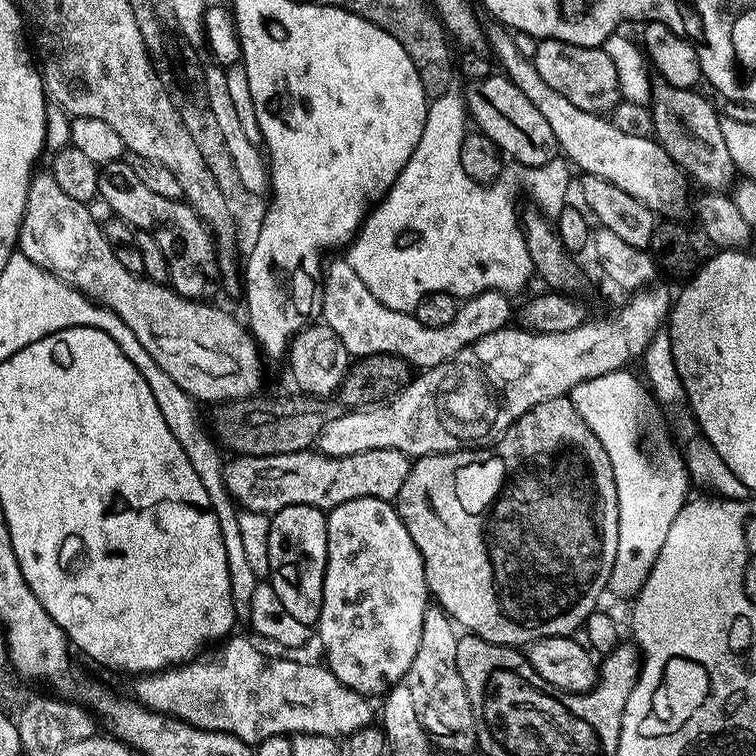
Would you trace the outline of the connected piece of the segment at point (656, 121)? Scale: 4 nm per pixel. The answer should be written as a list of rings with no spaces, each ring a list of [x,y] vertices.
[[[663,82],[653,83],[650,99],[653,128],[651,131],[655,140],[666,150],[666,154],[670,154],[672,161],[693,181],[696,179],[704,188],[728,190],[724,188],[733,187],[738,169],[730,158],[730,150],[726,150],[721,117],[716,117],[711,102],[698,93],[699,91],[691,88],[675,88]]]

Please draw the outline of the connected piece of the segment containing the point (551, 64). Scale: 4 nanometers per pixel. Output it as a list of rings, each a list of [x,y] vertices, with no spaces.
[[[558,39],[540,40],[537,45],[534,54],[532,53],[532,61],[539,77],[552,90],[557,90],[568,101],[573,102],[574,106],[600,114],[618,101],[620,95],[617,76],[605,49],[580,47]]]

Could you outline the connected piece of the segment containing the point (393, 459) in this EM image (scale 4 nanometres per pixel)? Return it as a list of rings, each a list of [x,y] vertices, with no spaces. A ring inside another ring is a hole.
[[[375,448],[349,456],[297,450],[273,456],[236,456],[225,463],[223,481],[233,501],[241,509],[249,508],[252,512],[275,514],[295,504],[330,510],[354,498],[395,501],[402,490],[402,482],[406,482],[409,467],[409,457],[393,448]]]

